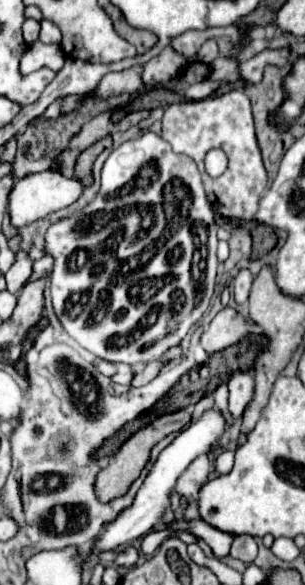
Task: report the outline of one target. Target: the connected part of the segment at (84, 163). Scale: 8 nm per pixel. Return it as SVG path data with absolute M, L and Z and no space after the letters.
M107 135L107 137L103 137L103 139L99 139L99 143L87 147L87 151L83 151L83 155L77 159L75 177L77 177L85 187L93 183L93 171L91 171L91 169L93 169L93 161L97 159L97 155L99 155L103 149L107 149L107 147L111 147L111 145L113 145L113 139L111 139L111 135Z

